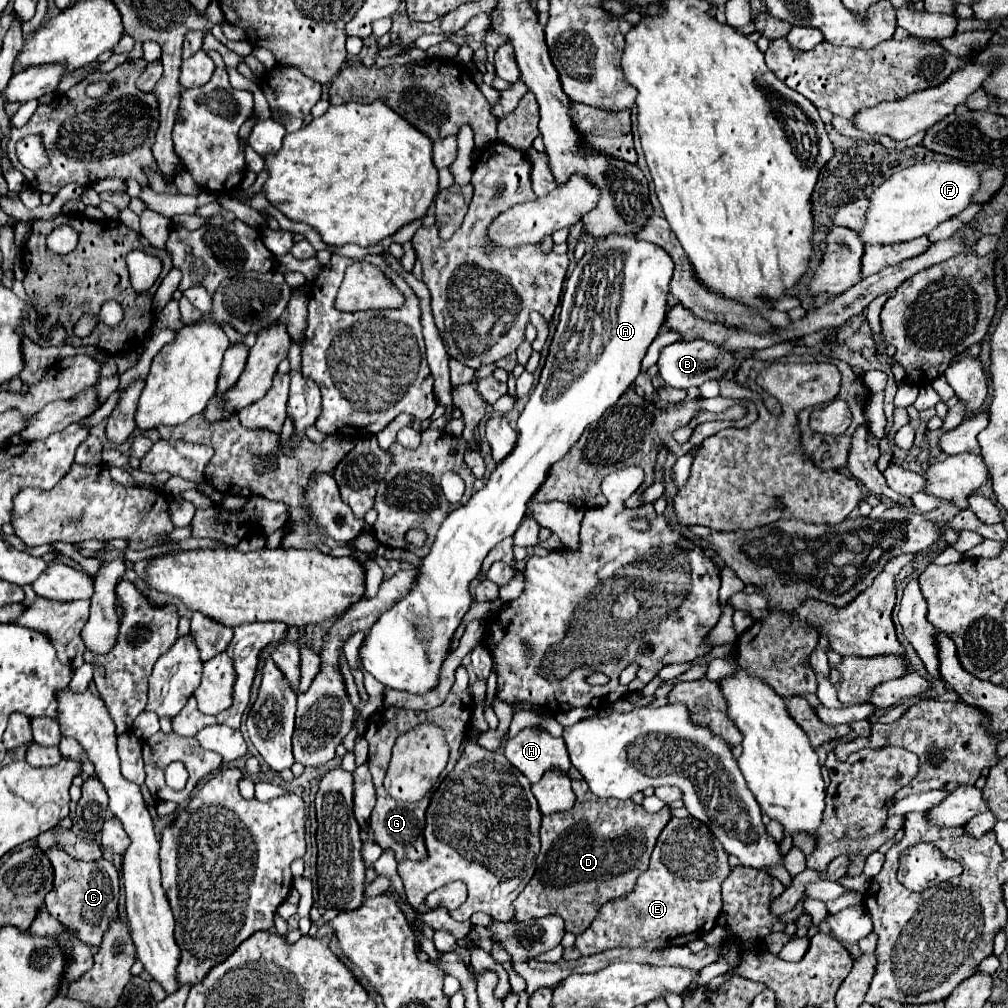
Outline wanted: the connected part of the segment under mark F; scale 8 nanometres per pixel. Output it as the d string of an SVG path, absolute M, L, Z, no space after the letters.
M929 162L895 172L869 196L869 208L863 228L857 230L861 242L869 244L899 244L919 236L927 236L937 224L959 214L979 188L979 174L969 166L955 162Z

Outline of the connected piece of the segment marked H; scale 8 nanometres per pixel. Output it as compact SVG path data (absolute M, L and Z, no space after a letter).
M525 728L509 738L505 744L505 758L523 772L529 782L537 782L545 770L561 768L567 772L571 768L563 738L553 738L549 732L537 728Z

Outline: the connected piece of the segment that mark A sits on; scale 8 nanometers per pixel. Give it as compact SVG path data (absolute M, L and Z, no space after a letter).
M611 234L609 238L595 240L593 248L587 250L585 256L575 264L565 286L561 320L553 336L539 384L517 420L517 446L501 464L497 464L489 482L479 492L475 492L465 506L453 510L449 518L445 518L435 542L431 544L431 552L417 566L411 592L373 624L363 646L359 648L365 670L387 688L419 696L437 688L439 670L451 650L453 634L473 602L469 586L477 578L485 556L495 544L517 532L525 518L525 504L545 482L549 468L561 460L577 442L581 432L593 420L599 420L603 412L613 406L619 396L635 382L641 370L641 360L665 320L671 276L673 260L663 248L625 234Z

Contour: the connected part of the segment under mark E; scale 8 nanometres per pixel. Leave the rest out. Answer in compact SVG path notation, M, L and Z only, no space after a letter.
M671 818L663 828L655 850L651 854L649 868L639 876L635 890L627 898L619 898L615 902L605 904L593 924L577 936L575 948L583 956L593 956L617 946L645 946L647 950L655 950L661 946L685 946L701 936L705 936L721 914L721 884L729 876L731 866L727 864L727 852L721 848L717 838L713 838L711 830L697 822L695 818Z

